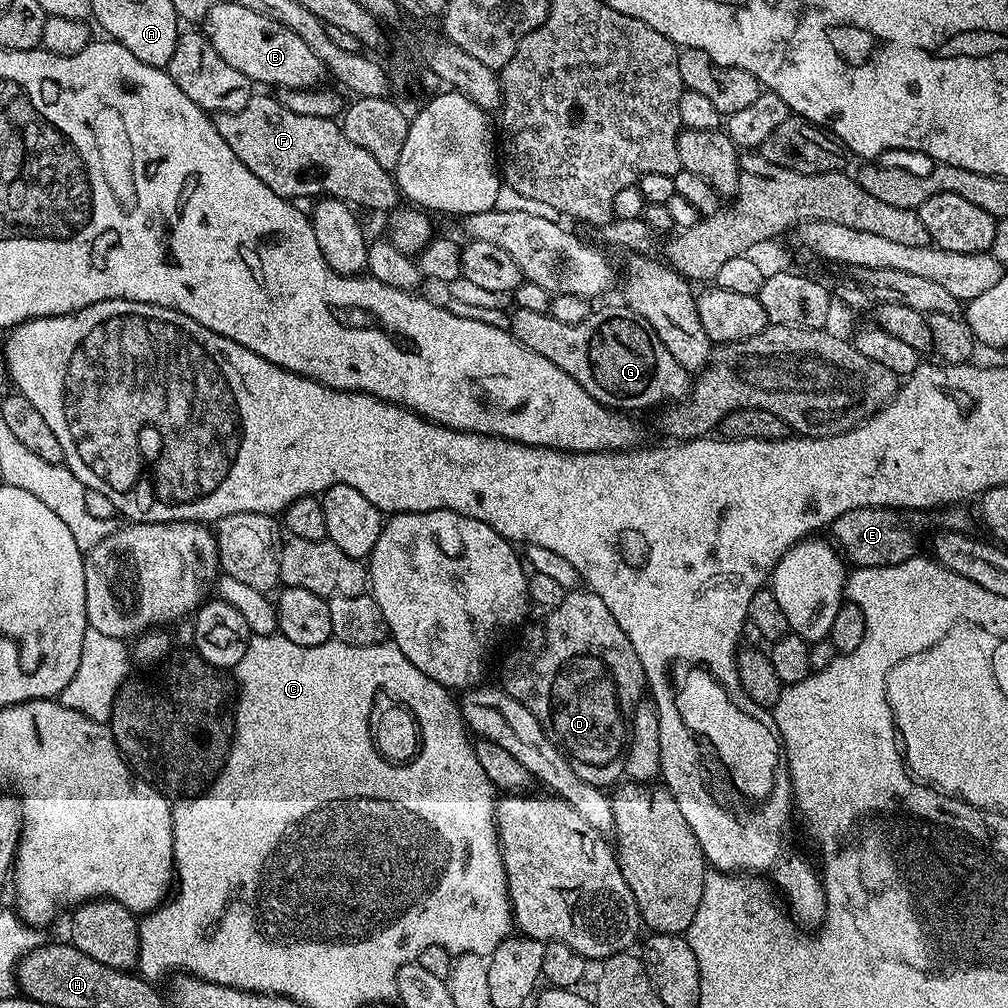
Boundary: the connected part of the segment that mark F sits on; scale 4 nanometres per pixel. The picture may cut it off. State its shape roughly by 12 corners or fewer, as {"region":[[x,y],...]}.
{"region":[[253,94],[214,127],[254,178],[387,213],[393,173],[335,119]]}

